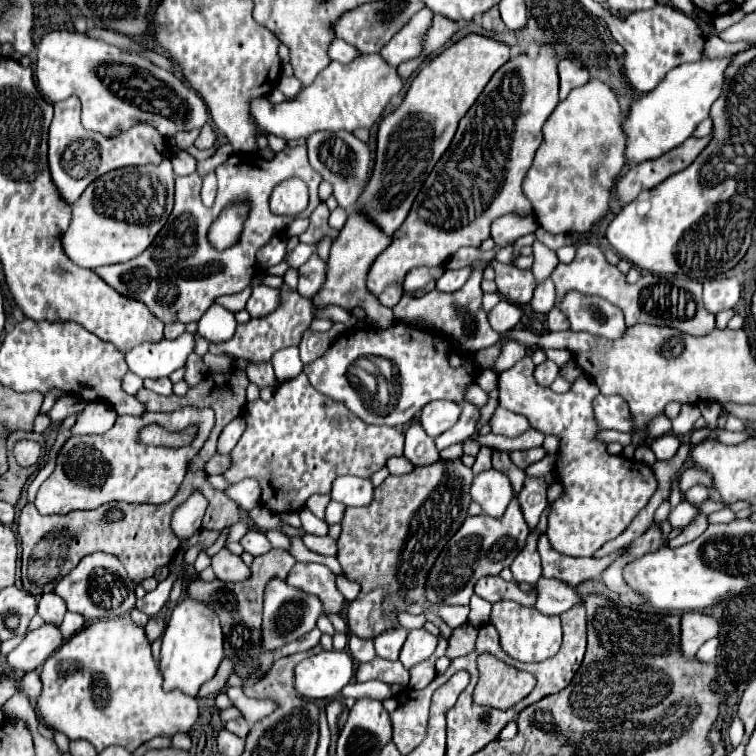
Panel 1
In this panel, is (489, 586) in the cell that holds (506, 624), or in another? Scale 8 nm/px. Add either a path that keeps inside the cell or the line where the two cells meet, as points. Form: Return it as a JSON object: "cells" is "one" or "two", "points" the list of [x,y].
{"cells":"two","points":[[492,604],[498,604],[500,601],[508,600],[515,602],[515,604],[523,605],[524,607],[535,606]]}

